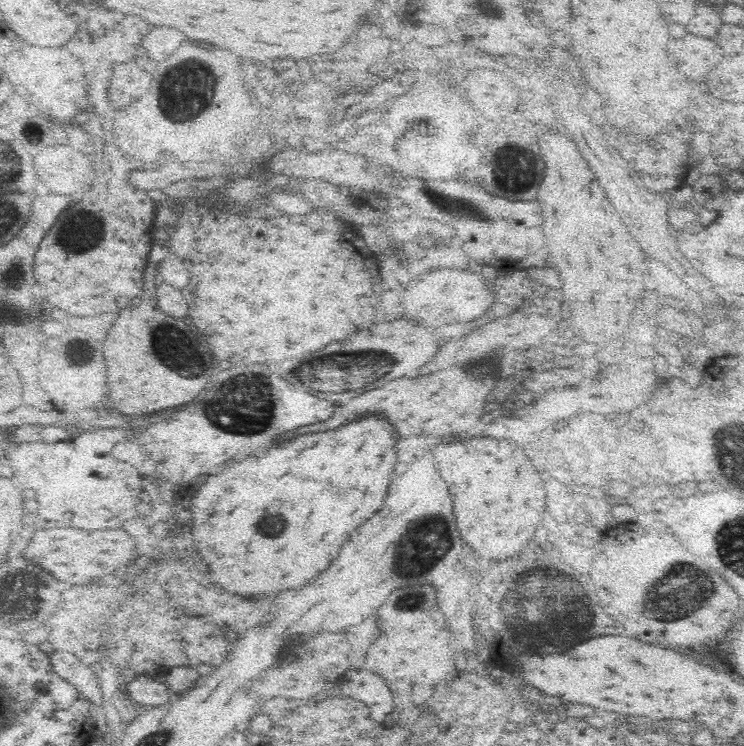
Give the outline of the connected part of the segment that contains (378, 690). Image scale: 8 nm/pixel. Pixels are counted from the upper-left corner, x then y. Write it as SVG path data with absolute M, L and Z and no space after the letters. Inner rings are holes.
M348 672L339 682L341 696L350 696L364 702L370 708L372 719L384 725L396 705L392 702L392 691L372 672Z

